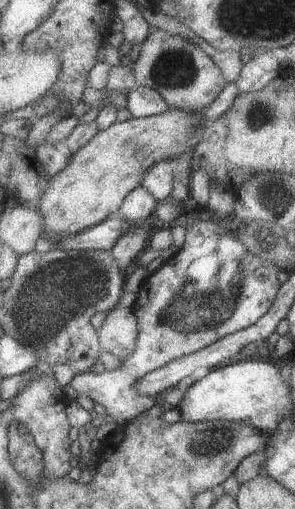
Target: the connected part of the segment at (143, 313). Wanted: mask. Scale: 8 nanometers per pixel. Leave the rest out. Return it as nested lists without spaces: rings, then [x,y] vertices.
[[[215,220],[196,221],[188,225],[181,248],[171,254],[160,268],[149,273],[141,281],[134,306],[131,306],[138,328],[138,338],[132,354],[129,354],[116,370],[104,370],[97,374],[91,369],[75,373],[68,383],[77,394],[84,394],[93,403],[100,404],[106,410],[106,414],[114,418],[115,427],[124,425],[158,403],[157,396],[142,396],[134,390],[136,380],[140,380],[144,374],[164,366],[171,360],[194,354],[230,333],[248,328],[272,306],[279,287],[276,279],[278,268],[272,262],[252,256],[238,240],[232,240],[232,231],[226,231],[225,235],[220,234],[222,232],[224,228],[218,226]]]

